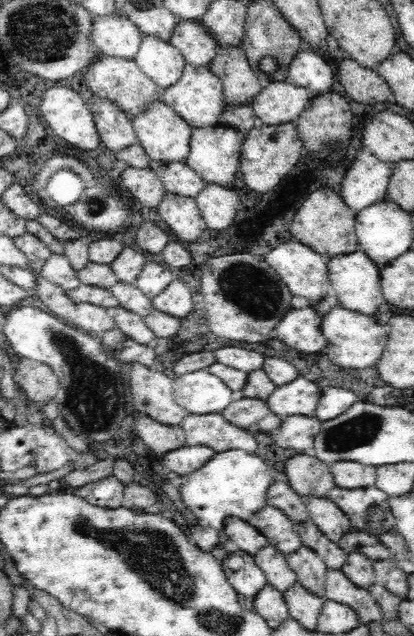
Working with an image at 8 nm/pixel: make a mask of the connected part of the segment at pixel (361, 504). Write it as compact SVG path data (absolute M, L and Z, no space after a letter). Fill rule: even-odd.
M333 486L329 489L329 495L331 501L335 501L337 507L341 508L341 511L345 512L345 515L350 519L350 525L354 529L359 529L365 533L378 536L383 531L391 531L395 529L396 519L389 508L388 495L375 486L362 486L357 489L343 489L341 486ZM371 505L379 505L387 519L381 527L377 529L371 529L365 521L365 515L367 515L367 509Z

